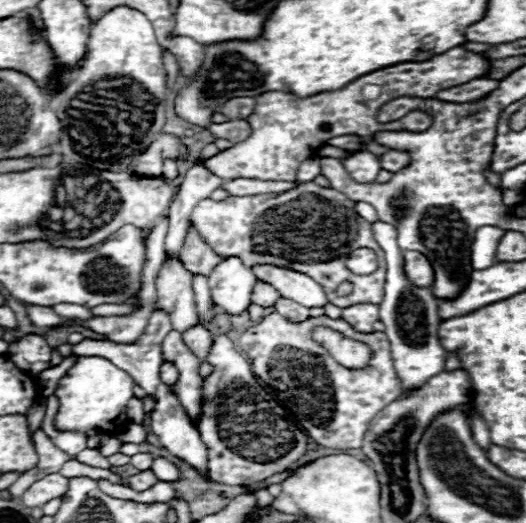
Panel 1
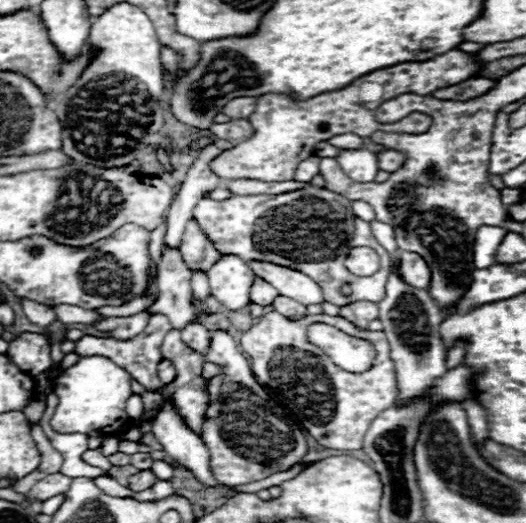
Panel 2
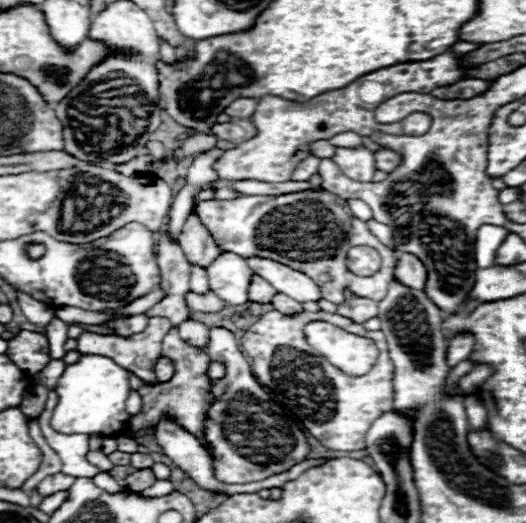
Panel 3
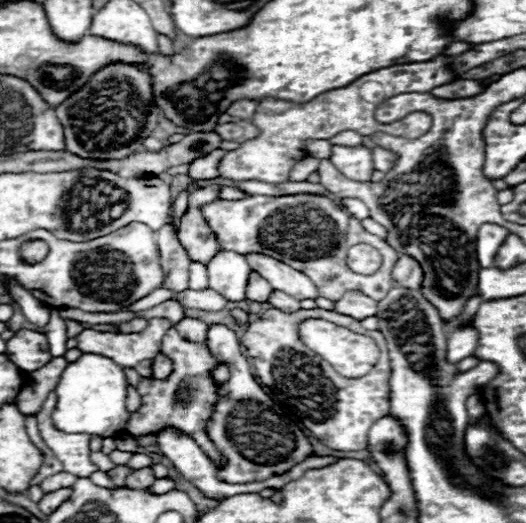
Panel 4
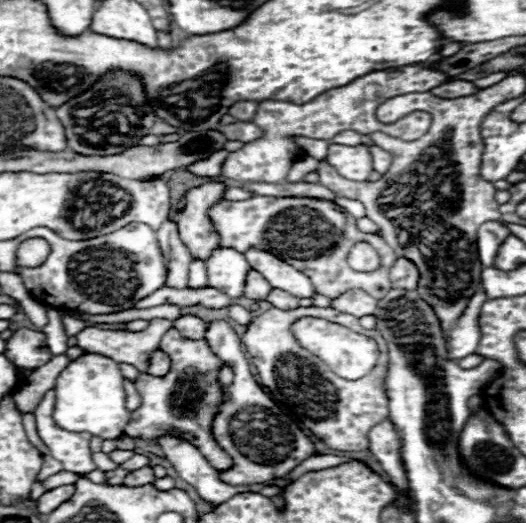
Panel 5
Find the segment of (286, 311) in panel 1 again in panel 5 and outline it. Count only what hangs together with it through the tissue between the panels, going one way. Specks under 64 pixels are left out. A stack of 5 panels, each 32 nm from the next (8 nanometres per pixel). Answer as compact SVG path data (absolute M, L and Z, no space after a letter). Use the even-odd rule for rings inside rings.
M272 290L268 294L268 302L280 310L292 310L298 308L298 300L294 296L288 296L288 292L280 292L280 290Z

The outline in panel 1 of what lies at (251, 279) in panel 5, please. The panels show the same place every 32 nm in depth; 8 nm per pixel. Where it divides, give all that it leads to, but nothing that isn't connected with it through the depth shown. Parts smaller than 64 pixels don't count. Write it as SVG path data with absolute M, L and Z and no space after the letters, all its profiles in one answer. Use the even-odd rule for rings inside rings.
M262 280L256 282L256 288L252 290L252 302L254 302L254 304L268 308L268 306L274 306L278 298L280 298L280 294L278 294L272 286L264 284Z

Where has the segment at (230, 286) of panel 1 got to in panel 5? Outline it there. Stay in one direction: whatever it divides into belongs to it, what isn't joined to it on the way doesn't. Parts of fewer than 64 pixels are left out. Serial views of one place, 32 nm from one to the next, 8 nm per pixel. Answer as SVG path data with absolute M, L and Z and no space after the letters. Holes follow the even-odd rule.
M216 248L216 252L206 260L208 286L224 292L228 298L236 300L244 296L248 262L244 254L232 248Z

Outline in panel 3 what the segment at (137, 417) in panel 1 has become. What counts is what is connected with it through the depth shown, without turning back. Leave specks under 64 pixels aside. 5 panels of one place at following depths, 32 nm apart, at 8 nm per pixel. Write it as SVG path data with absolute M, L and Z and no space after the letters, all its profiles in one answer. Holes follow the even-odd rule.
M132 390L130 396L128 396L128 400L126 400L126 412L130 416L136 416L136 414L140 414L140 410L142 410L142 398L140 398L138 392Z

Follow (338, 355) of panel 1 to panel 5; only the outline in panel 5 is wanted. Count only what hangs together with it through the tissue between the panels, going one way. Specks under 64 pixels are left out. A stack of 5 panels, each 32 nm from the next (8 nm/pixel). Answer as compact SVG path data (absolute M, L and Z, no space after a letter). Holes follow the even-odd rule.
M300 318L294 324L294 334L296 334L296 340L306 350L310 350L320 360L324 360L342 378L348 378L348 380L362 378L376 366L376 360L378 360L376 342L372 338L356 334L340 324L332 324L328 320L320 320L320 318Z

